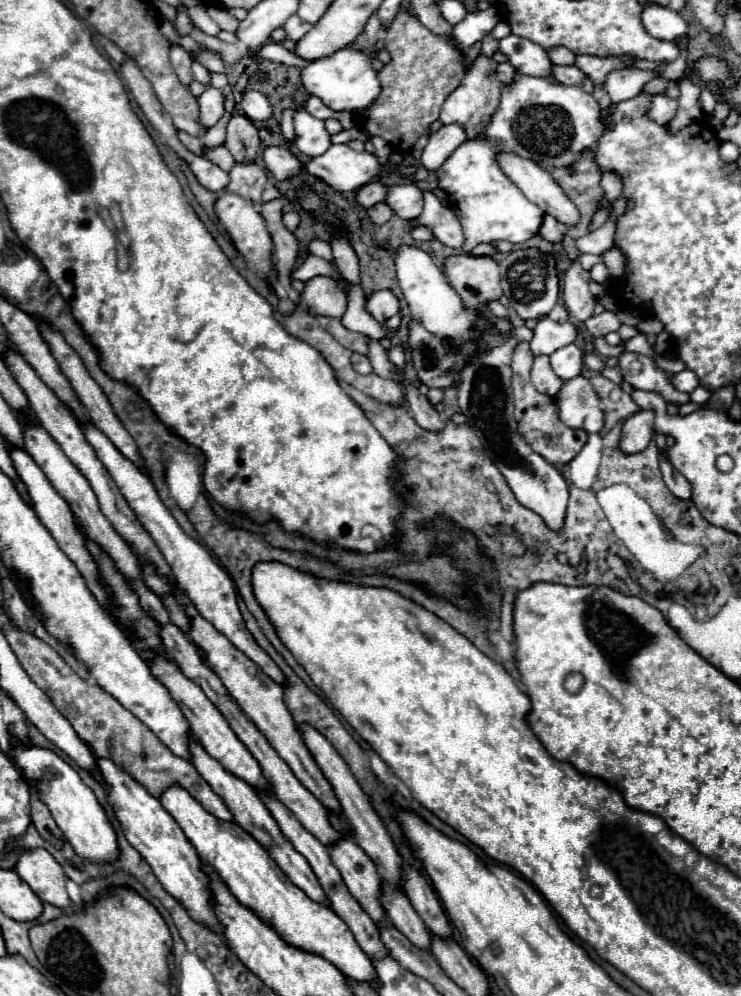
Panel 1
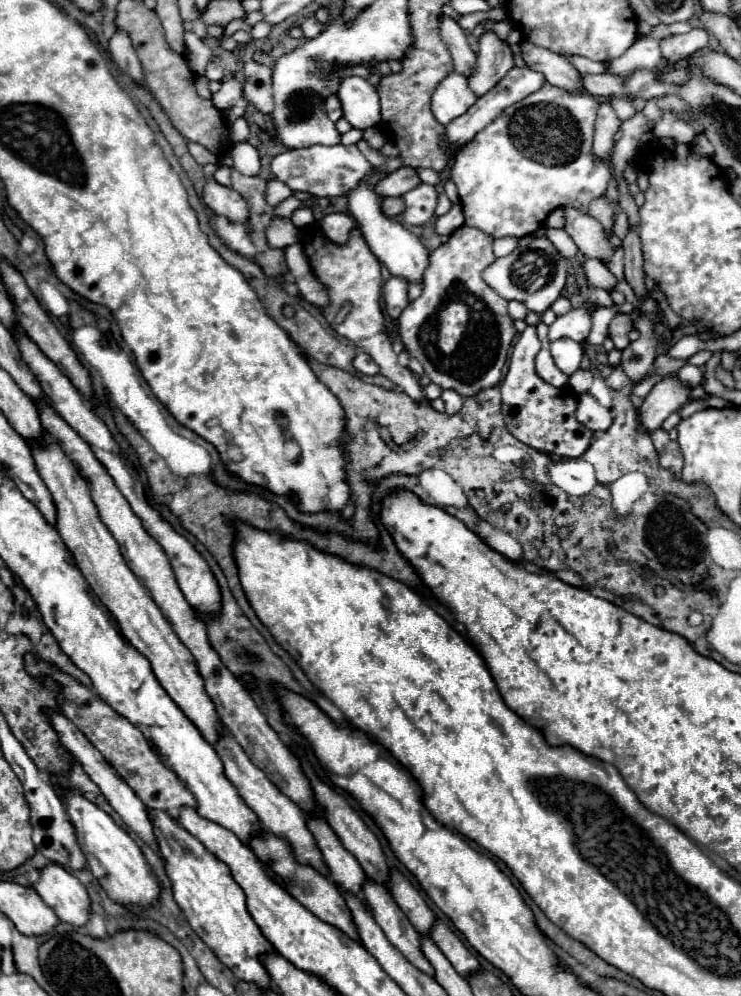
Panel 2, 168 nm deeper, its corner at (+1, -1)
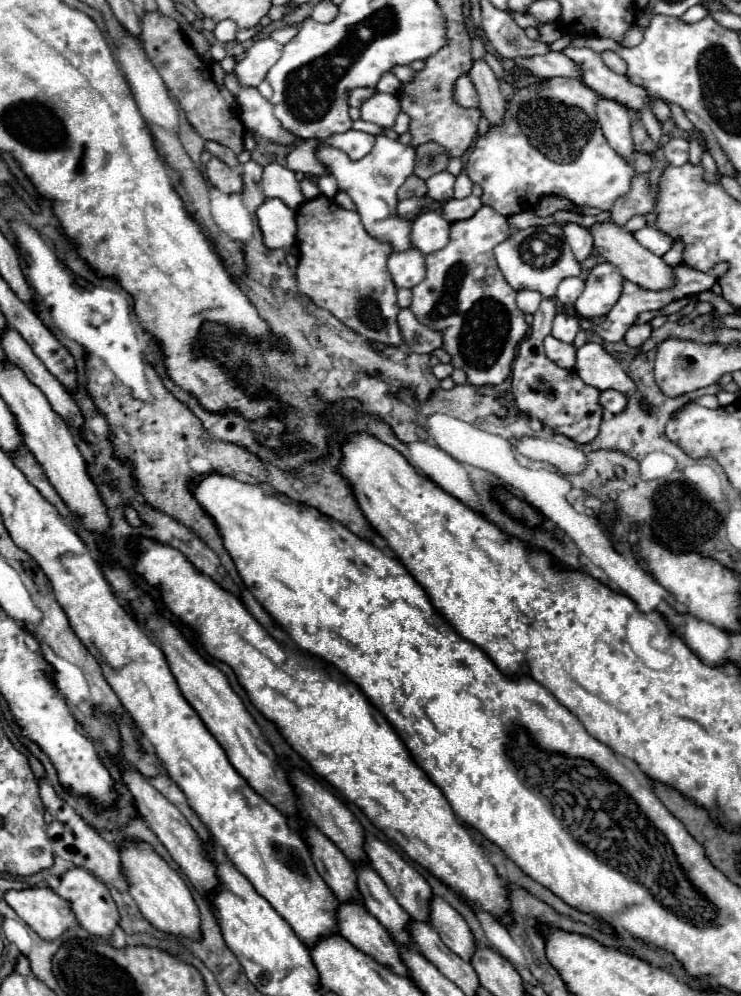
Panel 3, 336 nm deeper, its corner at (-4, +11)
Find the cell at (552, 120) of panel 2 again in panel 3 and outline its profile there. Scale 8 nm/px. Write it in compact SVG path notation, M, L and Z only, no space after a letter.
M552 77L542 83L518 89L512 101L506 103L502 123L490 125L488 131L476 139L464 165L464 171L468 173L472 183L482 187L482 205L488 205L500 215L510 217L522 213L524 209L534 209L546 195L558 195L576 205L610 211L614 199L630 191L630 179L634 175L650 171L652 159L650 155L636 153L636 161L630 165L606 143L602 129L596 123L594 109L598 101L600 95L596 91L572 77Z

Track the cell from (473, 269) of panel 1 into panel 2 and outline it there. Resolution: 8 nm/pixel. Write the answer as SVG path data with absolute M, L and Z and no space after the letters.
M459 227L429 255L423 293L397 319L405 349L423 363L425 375L443 389L457 391L461 397L473 397L501 381L501 369L517 335L507 313L507 301L481 277L483 269L493 261L493 239L475 227Z

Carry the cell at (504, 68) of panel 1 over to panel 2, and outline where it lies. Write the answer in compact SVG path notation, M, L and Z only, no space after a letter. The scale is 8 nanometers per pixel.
M513 67L513 69L497 83L497 87L493 87L493 91L487 91L483 97L477 99L477 103L475 103L465 115L457 117L455 121L451 121L451 123L447 125L443 141L445 141L445 143L451 143L451 145L465 145L465 143L469 143L481 129L485 129L495 117L499 117L505 107L509 107L509 105L513 105L513 103L525 99L527 95L531 95L531 93L537 91L537 89L541 89L543 85L545 85L545 75L541 75L539 71L533 71L533 69L529 69L529 67L523 67L523 69Z

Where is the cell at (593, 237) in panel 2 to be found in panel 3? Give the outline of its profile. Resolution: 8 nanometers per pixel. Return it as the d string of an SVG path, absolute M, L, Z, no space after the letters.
M606 221L606 223L594 223L590 227L590 233L594 237L594 249L614 267L620 269L620 273L630 279L632 283L650 289L650 291L658 291L658 289L666 289L670 287L670 283L674 283L674 275L670 275L670 265L666 265L660 257L656 257L654 253L650 253L648 249L644 249L632 233L628 233L624 227Z

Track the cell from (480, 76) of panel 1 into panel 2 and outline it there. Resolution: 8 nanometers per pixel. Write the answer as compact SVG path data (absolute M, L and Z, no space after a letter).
M485 31L479 39L479 53L477 53L477 67L469 77L471 91L481 97L491 87L495 87L509 69L515 67L513 51L507 41L499 39L495 31Z

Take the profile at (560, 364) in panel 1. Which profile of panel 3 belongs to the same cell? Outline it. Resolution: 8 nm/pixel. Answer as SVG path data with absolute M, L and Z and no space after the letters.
M566 313L556 315L554 327L552 327L552 337L572 345L574 337L578 335L578 331L580 331L580 323L578 323L578 319L574 315L566 315Z

